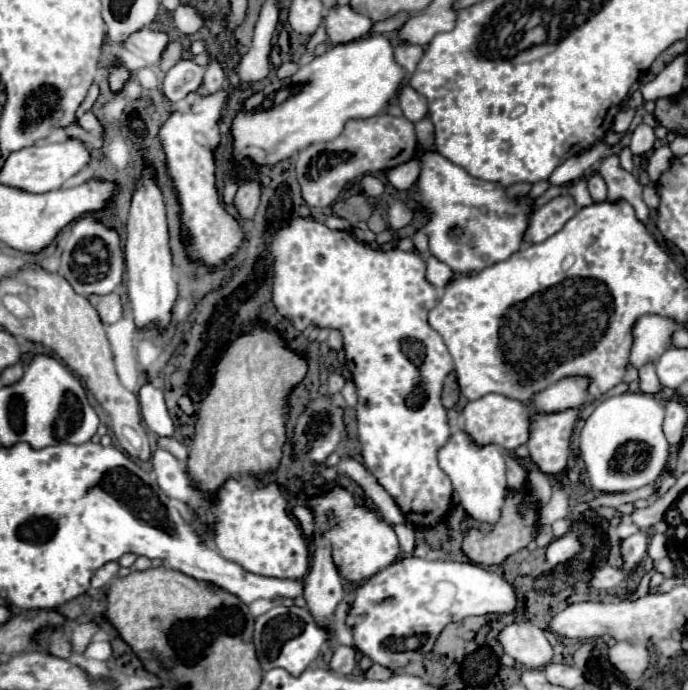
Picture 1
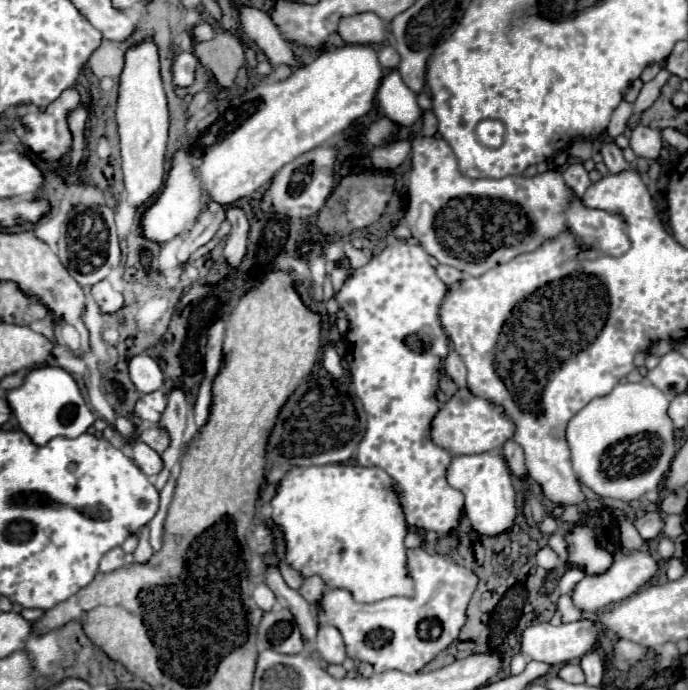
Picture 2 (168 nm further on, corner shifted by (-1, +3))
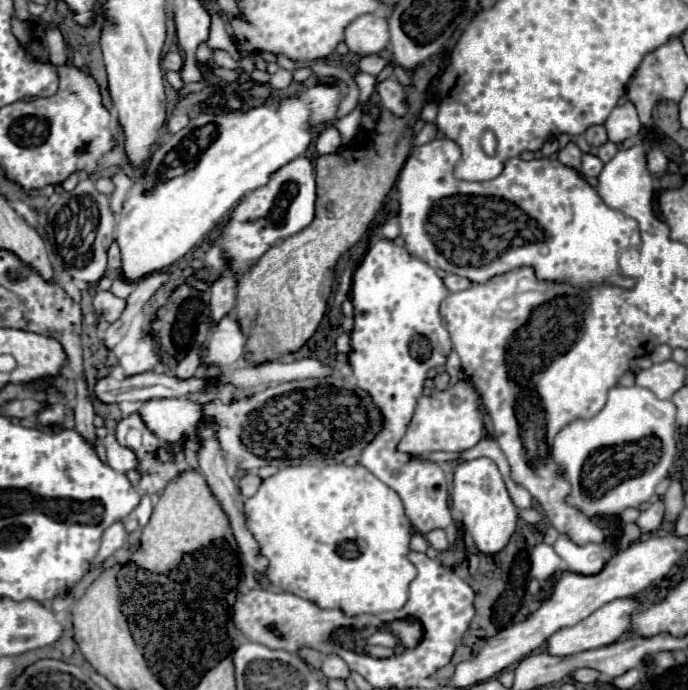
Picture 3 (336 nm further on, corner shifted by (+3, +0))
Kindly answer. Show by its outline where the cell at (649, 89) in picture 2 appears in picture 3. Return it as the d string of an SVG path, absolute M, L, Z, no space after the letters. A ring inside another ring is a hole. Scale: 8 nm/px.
M623 103L617 105L611 115L605 121L605 129L607 129L607 137L613 143L621 143L627 137L635 137L641 131L641 123L637 117L637 111L633 107L633 103Z

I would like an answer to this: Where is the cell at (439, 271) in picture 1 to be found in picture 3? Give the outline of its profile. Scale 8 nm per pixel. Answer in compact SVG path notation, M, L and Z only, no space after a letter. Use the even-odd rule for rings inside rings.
M447 275L447 277L443 279L443 283L445 283L445 287L447 287L449 291L463 291L463 289L467 289L467 287L473 285L469 279L459 277L459 275Z

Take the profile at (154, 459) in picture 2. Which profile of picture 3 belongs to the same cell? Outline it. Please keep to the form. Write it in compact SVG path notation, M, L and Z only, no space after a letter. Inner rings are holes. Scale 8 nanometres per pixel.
M109 433L105 439L103 439L103 445L105 445L105 451L107 451L107 465L119 473L125 473L129 469L135 469L137 465L137 457L133 455L133 451L129 451L127 447L121 447L115 439L113 433Z

